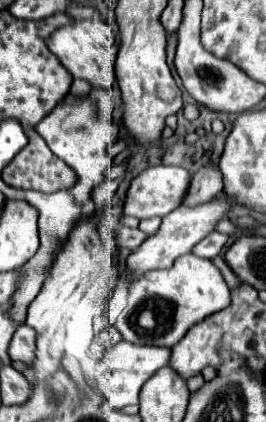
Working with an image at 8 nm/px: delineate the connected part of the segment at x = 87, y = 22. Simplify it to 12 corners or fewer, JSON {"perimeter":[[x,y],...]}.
{"perimeter":[[102,19],[48,39],[74,79],[112,91],[118,45]]}

